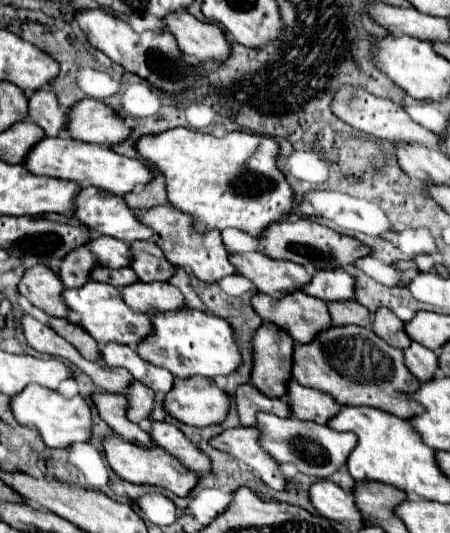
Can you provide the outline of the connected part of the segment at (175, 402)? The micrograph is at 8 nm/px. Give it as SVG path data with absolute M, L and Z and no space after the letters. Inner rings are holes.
M191 377L185 381L175 379L175 387L165 397L165 409L181 423L193 425L193 427L209 427L209 425L223 423L229 413L229 405L231 405L229 395L223 389L219 389L215 381L205 377Z

